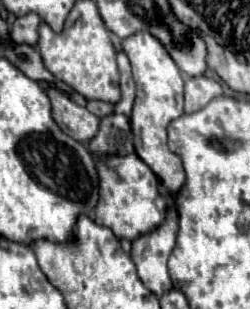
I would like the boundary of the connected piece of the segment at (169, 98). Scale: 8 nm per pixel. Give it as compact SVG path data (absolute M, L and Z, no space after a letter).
M147 30L123 38L121 46L131 62L137 86L137 98L131 114L135 154L165 182L165 186L169 186L171 194L175 196L177 190L185 184L185 172L181 166L181 158L173 154L167 146L167 124L183 114L183 74L165 46Z

